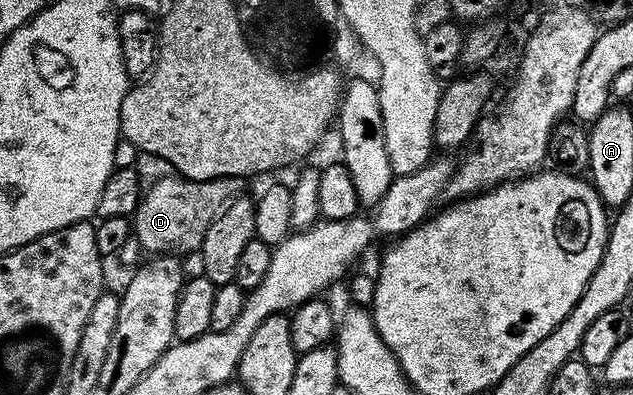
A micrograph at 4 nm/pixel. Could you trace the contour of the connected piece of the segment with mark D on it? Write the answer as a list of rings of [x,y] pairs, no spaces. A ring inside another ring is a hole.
[[[140,153],[135,161],[141,179],[141,199],[133,218],[133,237],[151,255],[198,254],[203,248],[205,231],[225,206],[244,192],[244,178],[218,177],[212,181],[190,181],[169,159]]]

